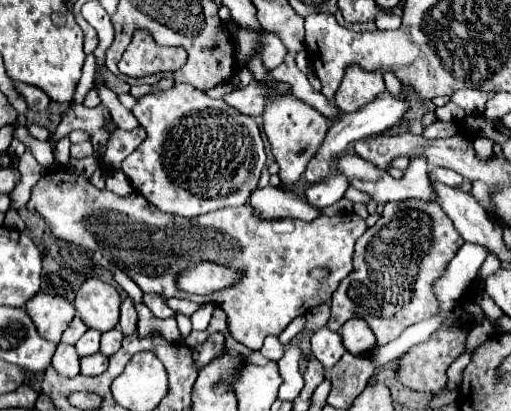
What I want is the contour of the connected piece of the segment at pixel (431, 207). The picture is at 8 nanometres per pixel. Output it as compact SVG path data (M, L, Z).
M419 199L385 203L379 221L357 239L353 271L333 293L331 317L325 327L337 331L347 319L361 317L373 329L377 345L397 339L405 327L437 313L431 283L455 257L459 245L463 245L463 237L439 209L439 203Z

